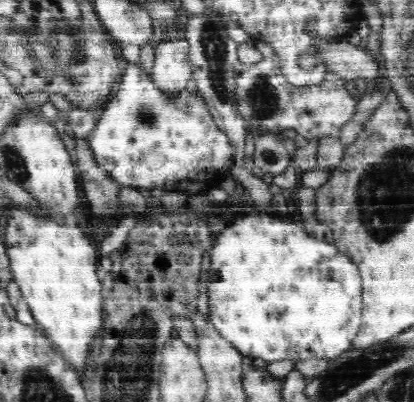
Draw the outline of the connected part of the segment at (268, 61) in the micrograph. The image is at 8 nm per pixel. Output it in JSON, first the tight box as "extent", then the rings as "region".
{"extent":[234,41,358,142],"region":[[[260,41],[255,48],[261,53],[260,61],[248,64],[238,60],[234,63],[234,101],[238,112],[244,117],[246,128],[256,128],[260,132],[270,134],[294,128],[308,142],[321,136],[338,136],[341,126],[354,116],[358,106],[358,100],[350,95],[345,80],[330,70],[325,73],[320,84],[294,86],[286,80],[280,68],[280,61],[276,60],[276,52],[269,43]]]}

